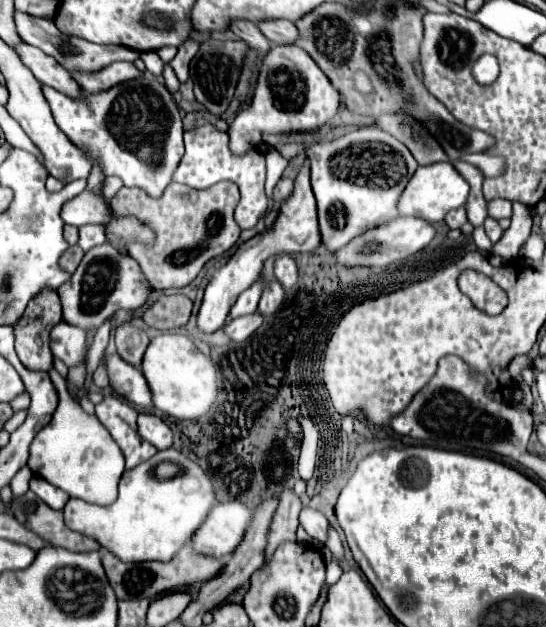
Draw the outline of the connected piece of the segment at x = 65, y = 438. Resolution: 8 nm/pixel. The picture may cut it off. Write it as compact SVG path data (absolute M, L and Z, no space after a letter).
M52 369L48 373L56 391L58 391L58 409L52 415L52 421L38 431L30 445L28 467L34 475L44 477L48 483L66 491L70 497L108 505L118 497L118 481L124 473L124 455L108 429L94 417L82 411L82 407L70 397L62 375Z

